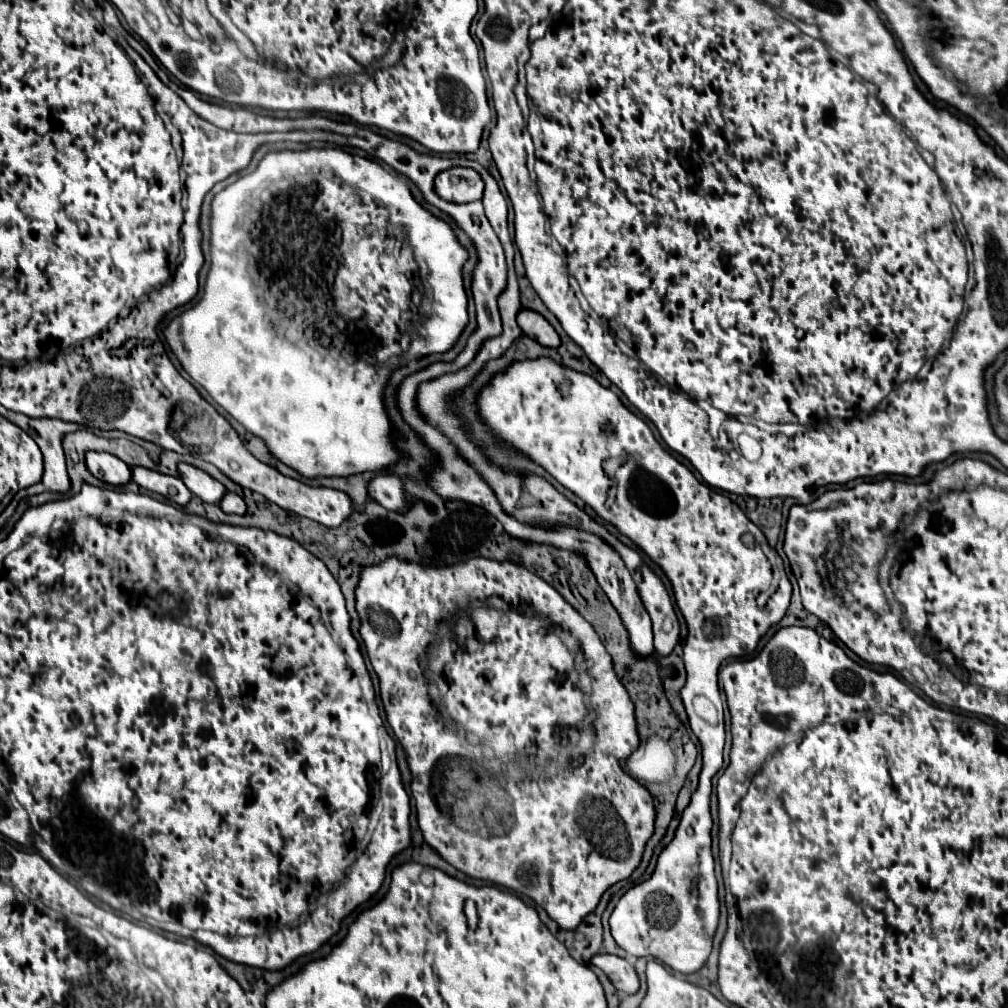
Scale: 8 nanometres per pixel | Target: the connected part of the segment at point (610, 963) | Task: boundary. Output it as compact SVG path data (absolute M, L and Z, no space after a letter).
M599 953L599 955L595 955L591 959L591 965L599 967L609 977L609 981L613 983L613 987L617 991L623 991L623 993L631 995L631 993L635 993L639 989L637 973L635 973L635 969L631 967L629 961L617 957L617 955Z

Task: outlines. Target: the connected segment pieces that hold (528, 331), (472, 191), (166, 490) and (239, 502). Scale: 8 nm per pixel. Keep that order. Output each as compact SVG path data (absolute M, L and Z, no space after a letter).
M521 309L519 315L517 315L517 323L521 327L521 331L525 335L529 335L531 339L539 341L541 345L545 347L559 347L559 335L555 333L555 329L549 325L549 321L539 315L537 311L531 311L531 309Z
M453 167L435 177L435 193L451 203L471 203L483 195L483 179L473 169Z
M133 467L133 481L143 487L149 489L153 493L159 493L175 503L179 503L181 507L189 503L191 499L191 491L185 487L185 483L179 477L171 477L171 475L163 475L159 471L151 471L147 467Z
M225 493L225 497L221 499L219 507L225 511L225 513L235 513L235 515L245 515L245 503L239 495L235 493Z

